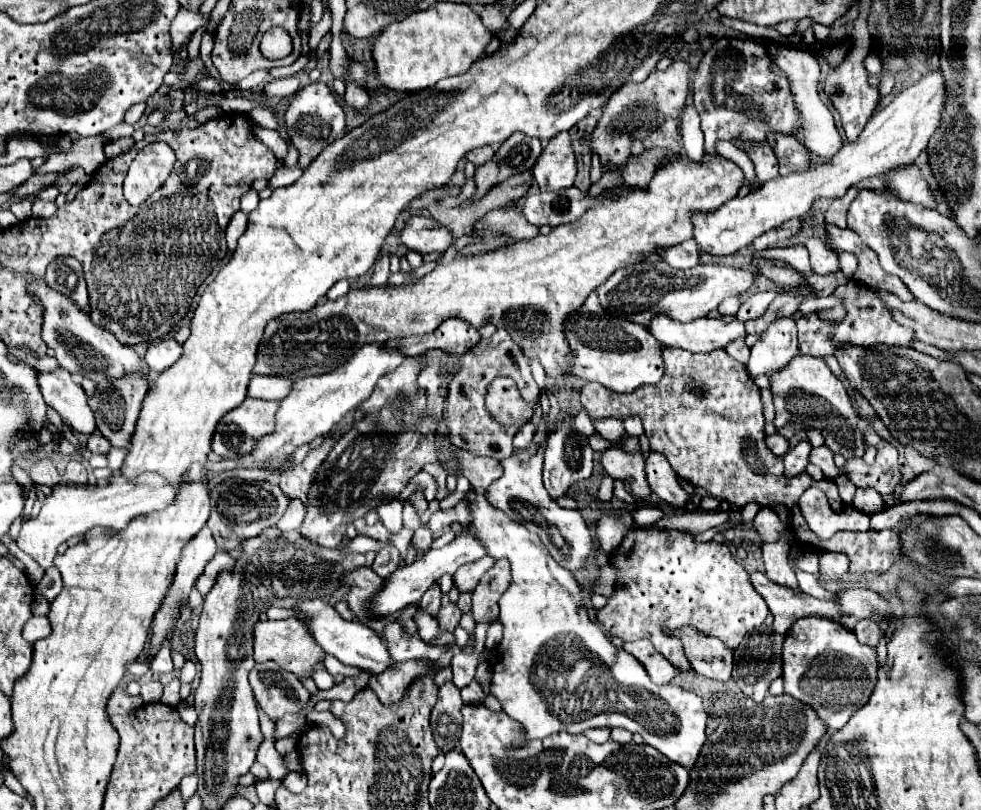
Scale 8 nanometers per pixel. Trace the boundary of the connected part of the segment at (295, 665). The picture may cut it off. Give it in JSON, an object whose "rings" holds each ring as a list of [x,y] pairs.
{"rings":[[[288,617],[288,619],[280,619],[280,621],[258,621],[254,625],[254,661],[256,663],[264,663],[264,661],[276,661],[280,667],[286,667],[286,671],[292,671],[294,675],[312,675],[312,665],[316,661],[324,659],[324,651],[322,647],[318,647],[318,643],[314,643],[314,639],[310,639],[310,631],[306,631],[302,627],[302,623],[298,623],[298,619]]]}

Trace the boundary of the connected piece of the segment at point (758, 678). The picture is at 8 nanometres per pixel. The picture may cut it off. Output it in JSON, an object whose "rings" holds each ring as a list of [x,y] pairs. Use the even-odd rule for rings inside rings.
{"rings":[[[758,633],[746,637],[734,653],[732,679],[756,703],[764,701],[770,683],[782,675],[782,643],[784,637],[778,633]]]}

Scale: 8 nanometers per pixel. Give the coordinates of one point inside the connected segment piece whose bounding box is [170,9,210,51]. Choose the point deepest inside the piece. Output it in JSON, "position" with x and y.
{"position":[185,23]}

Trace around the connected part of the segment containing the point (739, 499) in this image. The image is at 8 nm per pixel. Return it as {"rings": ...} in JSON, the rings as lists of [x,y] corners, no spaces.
{"rings":[[[662,347],[662,359],[662,379],[654,385],[638,387],[628,395],[614,393],[600,383],[586,383],[582,387],[582,405],[588,409],[590,417],[616,417],[622,421],[628,415],[638,415],[644,423],[644,433],[650,439],[650,451],[666,455],[680,479],[686,479],[694,487],[702,487],[720,501],[726,499],[738,507],[744,507],[750,501],[758,501],[764,507],[784,503],[792,509],[792,533],[796,543],[850,555],[850,573],[886,573],[892,567],[896,561],[896,545],[900,547],[896,531],[892,529],[874,533],[846,530],[836,533],[832,539],[818,539],[816,533],[810,531],[798,509],[800,495],[808,487],[822,487],[832,509],[842,511],[843,501],[836,483],[830,479],[814,481],[806,473],[794,479],[782,475],[782,457],[766,447],[760,389],[754,385],[742,363],[728,357],[724,349],[690,353],[676,347]]]}

